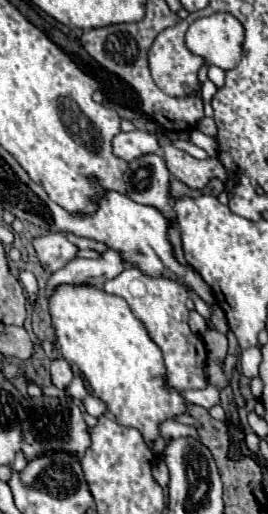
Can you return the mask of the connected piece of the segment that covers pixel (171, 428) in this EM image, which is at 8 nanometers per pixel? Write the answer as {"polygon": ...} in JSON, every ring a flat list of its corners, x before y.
{"polygon":[[164,421,160,429,160,435,162,437,168,437,168,439,174,439,174,437,186,437,186,435,192,435,198,439,196,435,196,429,194,427,188,427,188,425,182,425,182,423,176,423,176,421]]}

